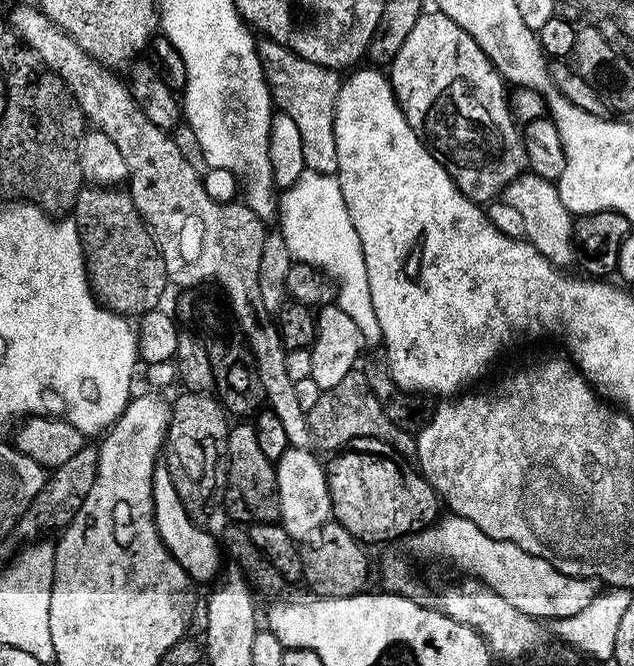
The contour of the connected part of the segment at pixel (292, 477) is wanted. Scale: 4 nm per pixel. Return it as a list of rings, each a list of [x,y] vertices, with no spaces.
[[[290,447],[282,458],[277,459],[276,498],[280,500],[280,524],[284,527],[290,539],[296,544],[311,540],[313,535],[323,529],[334,516],[332,492],[329,490],[327,469],[320,464],[307,448]]]

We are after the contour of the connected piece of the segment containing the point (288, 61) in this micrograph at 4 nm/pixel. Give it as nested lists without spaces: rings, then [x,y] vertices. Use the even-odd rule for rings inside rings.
[[[268,40],[259,45],[261,55],[271,64],[276,67],[271,67],[270,78],[271,81],[277,86],[282,86],[283,89],[289,91],[296,86],[298,88],[298,94],[304,96],[304,102],[298,102],[298,104],[290,104],[292,111],[292,118],[298,126],[298,130],[301,132],[304,147],[311,153],[316,152],[328,158],[333,157],[336,153],[336,102],[340,93],[340,85],[342,82],[318,82],[320,78],[324,80],[324,76],[321,73],[321,65],[314,64],[308,68],[302,66],[301,62],[288,56],[288,51],[285,47]]]

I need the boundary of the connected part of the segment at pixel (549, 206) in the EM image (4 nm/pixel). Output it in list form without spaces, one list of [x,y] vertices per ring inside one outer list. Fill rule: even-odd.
[[[529,174],[511,181],[502,193],[505,200],[524,219],[524,228],[529,232],[527,239],[543,253],[548,260],[564,265],[575,258],[578,245],[574,239],[574,215],[560,197],[559,187],[540,176]]]

